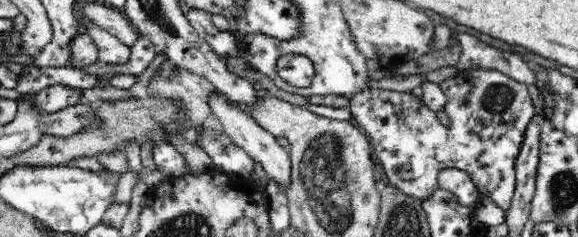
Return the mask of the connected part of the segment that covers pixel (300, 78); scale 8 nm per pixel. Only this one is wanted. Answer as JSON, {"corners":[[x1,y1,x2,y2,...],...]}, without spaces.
{"corners":[[282,55,277,60,276,70,280,78,298,88,310,86,315,77,314,63,304,55]]}

